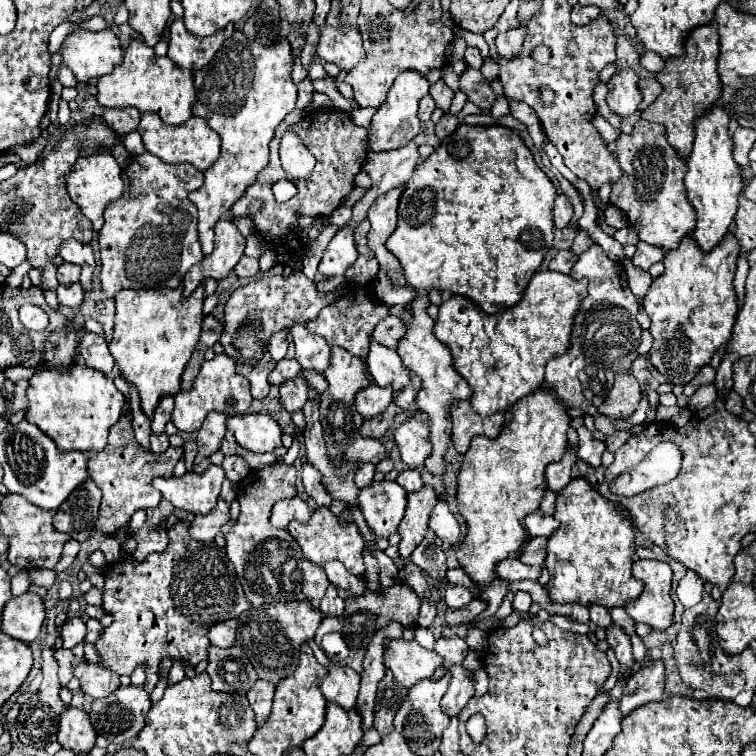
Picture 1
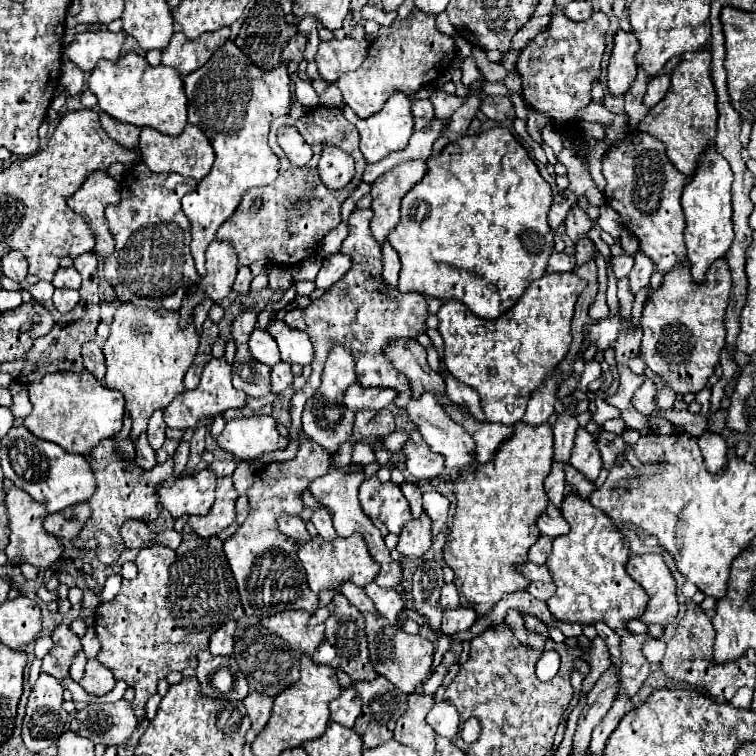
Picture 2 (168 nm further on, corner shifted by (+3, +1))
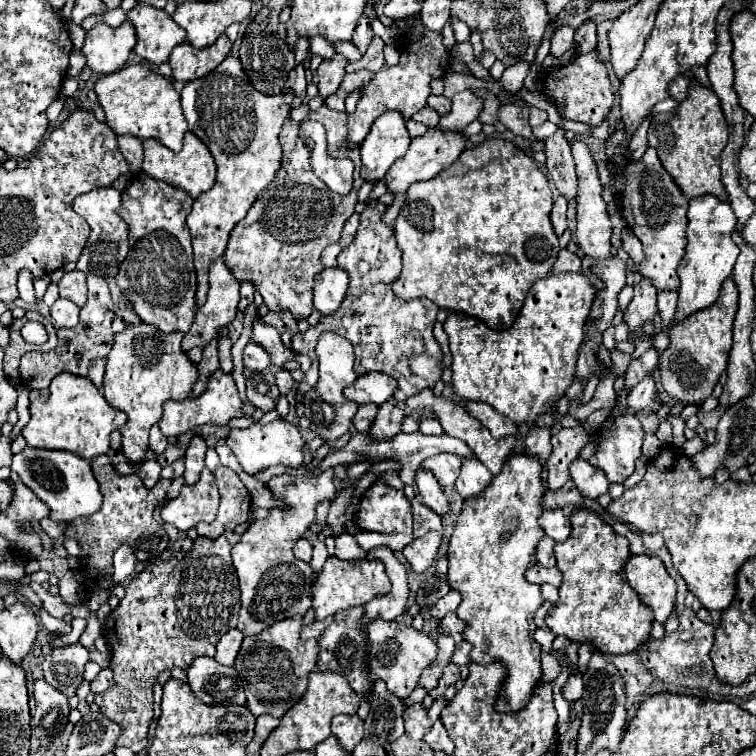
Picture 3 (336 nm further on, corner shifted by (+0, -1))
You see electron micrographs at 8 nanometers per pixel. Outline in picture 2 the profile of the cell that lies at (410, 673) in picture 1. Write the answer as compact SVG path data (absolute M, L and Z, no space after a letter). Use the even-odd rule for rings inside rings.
M350 580L342 582L340 592L364 614L366 618L366 634L368 634L368 650L370 650L370 662L378 674L388 678L398 690L404 694L414 692L430 674L432 674L432 656L434 656L434 646L430 640L422 636L412 636L406 634L402 628L392 626L384 622L384 618L376 616L374 602L366 596L366 592L360 586L354 586Z

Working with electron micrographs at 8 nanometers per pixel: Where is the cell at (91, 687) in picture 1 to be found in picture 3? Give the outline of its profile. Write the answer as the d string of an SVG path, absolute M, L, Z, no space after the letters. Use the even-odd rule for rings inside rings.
M105 668L105 670L101 670L99 676L91 682L91 692L93 692L93 694L99 694L99 692L105 692L107 688L111 688L111 686L113 686L113 672L111 672L109 668Z

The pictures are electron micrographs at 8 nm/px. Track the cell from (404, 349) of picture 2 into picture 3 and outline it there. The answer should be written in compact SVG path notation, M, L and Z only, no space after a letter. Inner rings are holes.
M423 390L421 394L417 394L417 396L413 396L411 400L407 400L405 404L407 404L411 410L423 410L423 408L433 410L433 412L437 414L437 420L443 424L445 432L447 432L449 436L453 436L453 438L459 438L459 440L467 442L467 446L469 446L469 448L475 452L475 456L489 468L491 474L499 474L499 472L501 472L505 460L509 458L509 454L511 454L513 446L515 446L515 438L513 438L513 436L507 436L507 438L501 438L501 440L493 438L491 432L489 432L487 428L483 430L483 424L481 424L479 420L475 420L473 416L469 416L461 406L453 404L451 400L445 400L443 396L437 398L431 390Z

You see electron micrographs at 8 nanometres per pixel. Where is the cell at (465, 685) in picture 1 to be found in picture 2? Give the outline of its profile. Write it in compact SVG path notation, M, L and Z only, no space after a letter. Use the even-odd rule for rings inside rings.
M442 700L442 702L436 702L434 708L430 710L428 724L436 730L436 734L452 740L458 734L460 714L450 700Z

